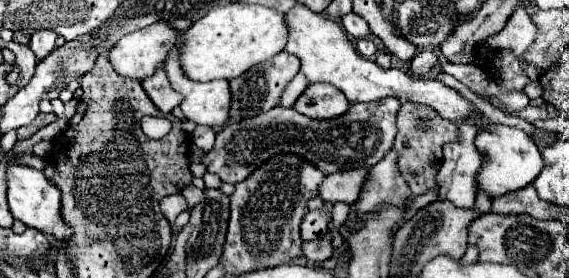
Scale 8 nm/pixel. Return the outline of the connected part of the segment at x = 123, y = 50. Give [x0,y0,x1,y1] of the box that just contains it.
[108,21,178,81]

